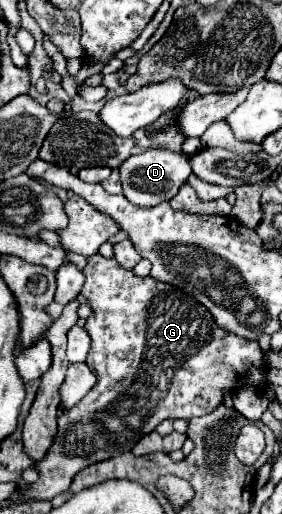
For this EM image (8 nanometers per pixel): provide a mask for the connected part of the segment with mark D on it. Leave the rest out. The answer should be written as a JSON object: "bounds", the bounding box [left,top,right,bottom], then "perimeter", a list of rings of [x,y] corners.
{"bounds":[120,150,192,206],"perimeter":[[[146,150],[144,154],[130,156],[120,166],[124,196],[128,200],[132,200],[132,204],[136,204],[136,206],[152,206],[152,204],[170,200],[172,196],[176,196],[178,188],[186,182],[186,178],[190,174],[192,174],[192,170],[188,164],[188,156],[168,152],[168,150]]]}

